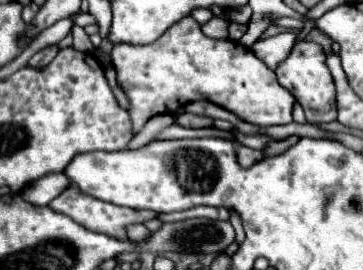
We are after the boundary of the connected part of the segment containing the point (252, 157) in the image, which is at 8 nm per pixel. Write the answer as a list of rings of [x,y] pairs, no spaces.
[[[240,146],[240,148],[236,148],[236,158],[238,158],[238,164],[240,164],[242,168],[250,168],[252,164],[260,162],[264,156],[262,156],[260,150],[252,150],[252,148]]]

